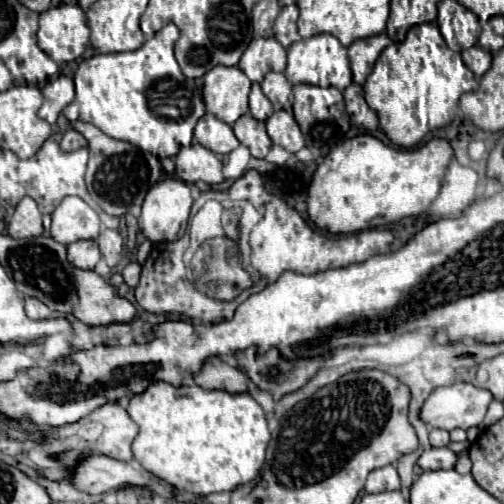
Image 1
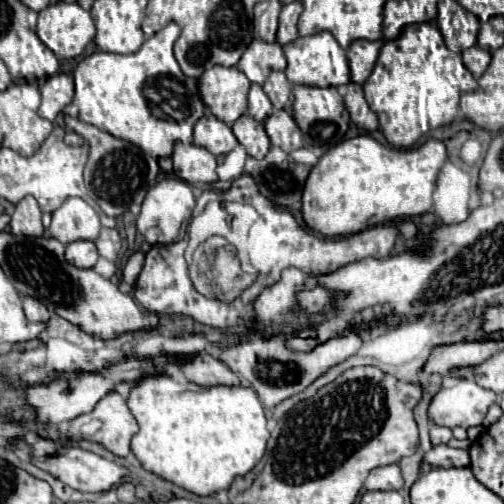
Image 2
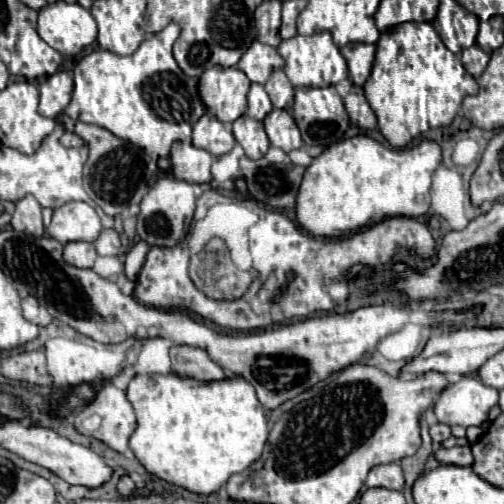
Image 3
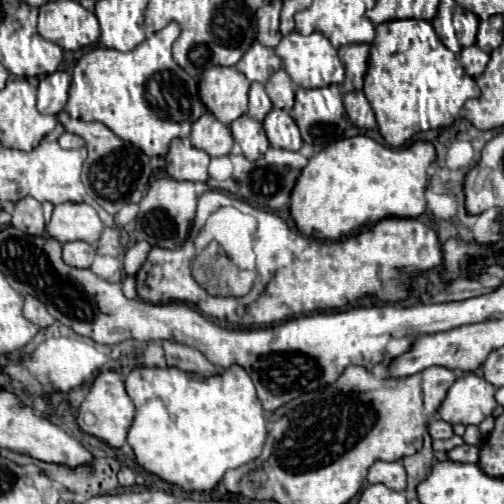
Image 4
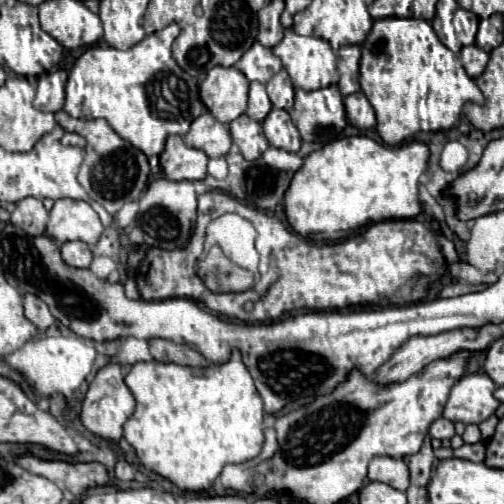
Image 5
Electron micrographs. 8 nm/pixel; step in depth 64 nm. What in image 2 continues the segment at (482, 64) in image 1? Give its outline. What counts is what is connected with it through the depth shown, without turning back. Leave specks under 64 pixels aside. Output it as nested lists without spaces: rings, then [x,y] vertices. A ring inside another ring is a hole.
[[[472,46],[472,48],[462,50],[462,60],[464,60],[464,66],[478,80],[490,64],[490,52],[484,52],[484,48],[480,48],[480,46]]]

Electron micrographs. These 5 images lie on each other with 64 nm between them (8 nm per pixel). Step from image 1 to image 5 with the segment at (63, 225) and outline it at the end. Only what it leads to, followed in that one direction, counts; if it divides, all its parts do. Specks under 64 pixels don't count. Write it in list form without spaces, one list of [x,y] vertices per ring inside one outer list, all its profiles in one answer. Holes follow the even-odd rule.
[[[60,198],[50,210],[50,220],[46,234],[56,242],[82,240],[88,246],[94,246],[102,236],[104,226],[94,212],[94,208],[84,200]]]

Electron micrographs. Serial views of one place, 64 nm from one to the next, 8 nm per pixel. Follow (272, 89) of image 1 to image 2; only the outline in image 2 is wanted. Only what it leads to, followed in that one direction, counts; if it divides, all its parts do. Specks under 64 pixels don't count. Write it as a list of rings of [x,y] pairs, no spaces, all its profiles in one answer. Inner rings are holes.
[[[272,72],[270,78],[264,84],[264,92],[268,94],[268,98],[272,100],[274,108],[286,108],[286,102],[290,100],[290,92],[292,92],[292,84],[288,82],[284,72]]]

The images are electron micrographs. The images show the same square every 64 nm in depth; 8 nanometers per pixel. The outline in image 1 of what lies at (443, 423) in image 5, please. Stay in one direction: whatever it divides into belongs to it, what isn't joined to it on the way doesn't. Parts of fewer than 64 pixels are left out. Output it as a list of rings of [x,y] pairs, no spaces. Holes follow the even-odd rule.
[[[432,428],[430,430],[430,444],[432,446],[448,446],[450,444],[450,434],[446,430],[438,430],[438,428]]]

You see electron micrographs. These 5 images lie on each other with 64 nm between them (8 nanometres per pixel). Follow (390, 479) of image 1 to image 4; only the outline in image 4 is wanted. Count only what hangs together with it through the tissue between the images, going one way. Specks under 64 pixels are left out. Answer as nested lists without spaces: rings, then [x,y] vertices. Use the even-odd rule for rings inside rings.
[[[374,462],[368,470],[368,482],[370,484],[384,484],[392,490],[404,490],[406,488],[406,470],[402,462]]]

